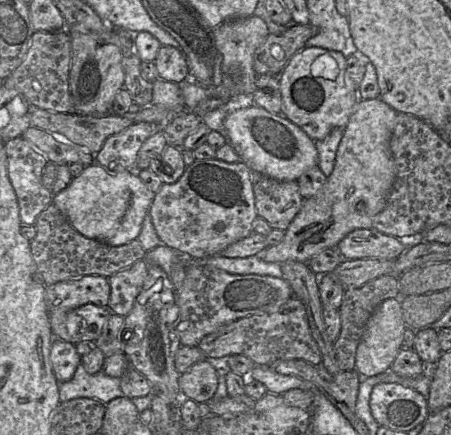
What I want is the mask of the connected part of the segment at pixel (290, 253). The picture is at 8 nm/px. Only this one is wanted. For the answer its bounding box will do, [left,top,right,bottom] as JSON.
[256,99,398,263]

